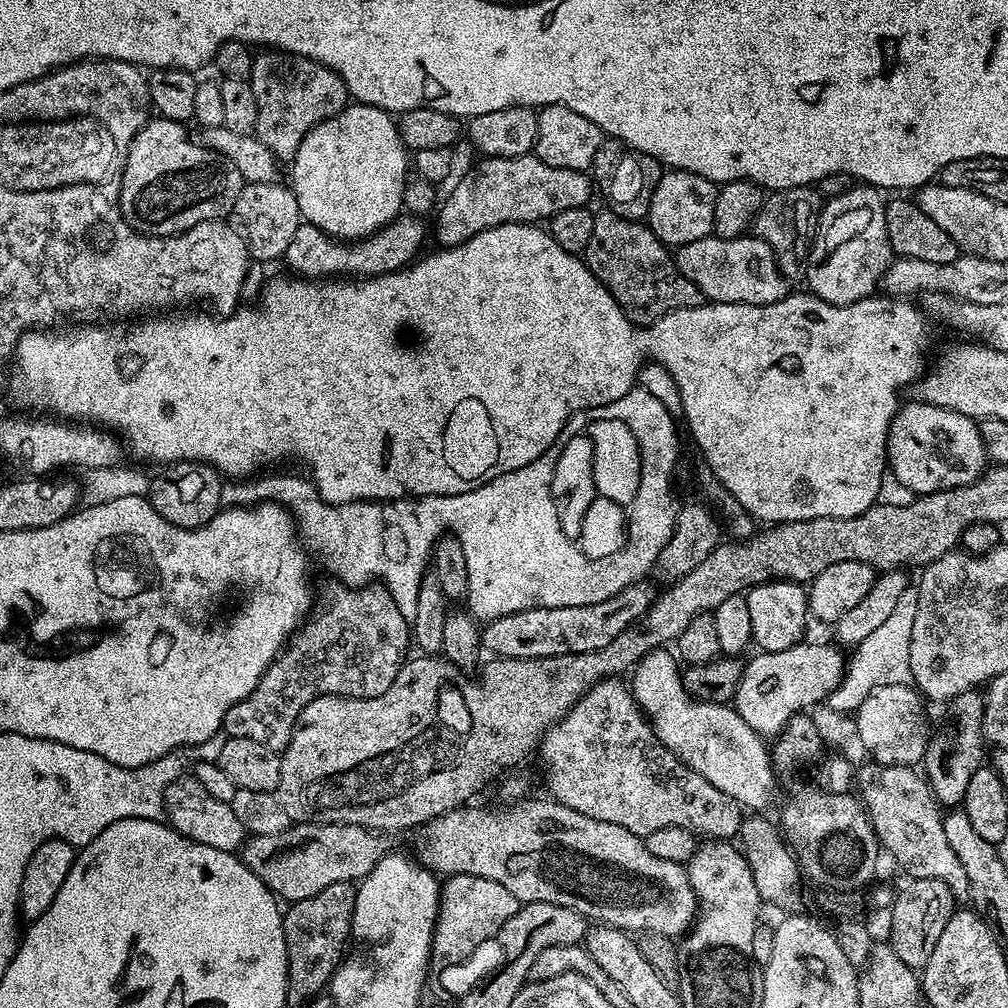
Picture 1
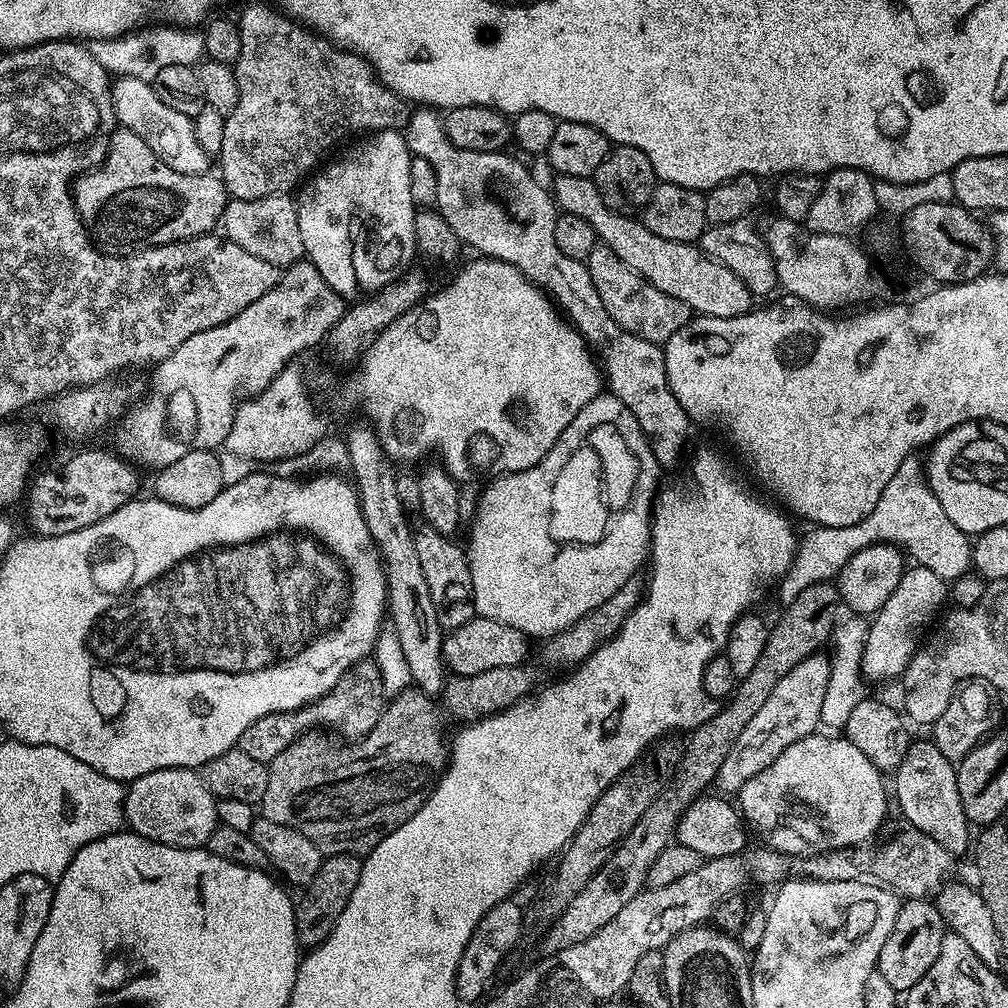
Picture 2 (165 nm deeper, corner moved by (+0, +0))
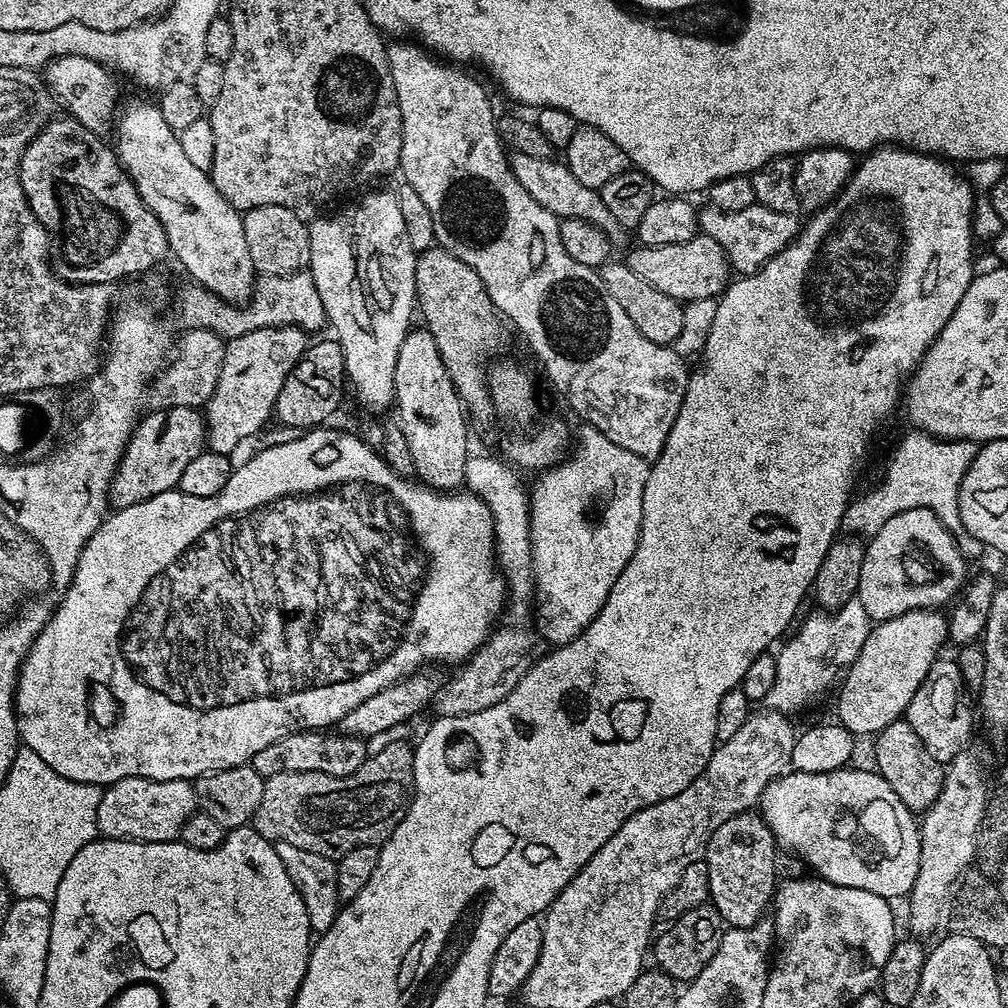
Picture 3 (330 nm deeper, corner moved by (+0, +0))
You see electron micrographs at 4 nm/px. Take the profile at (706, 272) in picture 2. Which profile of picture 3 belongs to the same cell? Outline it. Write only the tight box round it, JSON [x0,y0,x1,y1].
[508,152,622,241]

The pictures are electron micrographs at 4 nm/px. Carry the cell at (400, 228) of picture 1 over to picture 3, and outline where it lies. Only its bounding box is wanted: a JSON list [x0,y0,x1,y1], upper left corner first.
[202,328,309,456]

